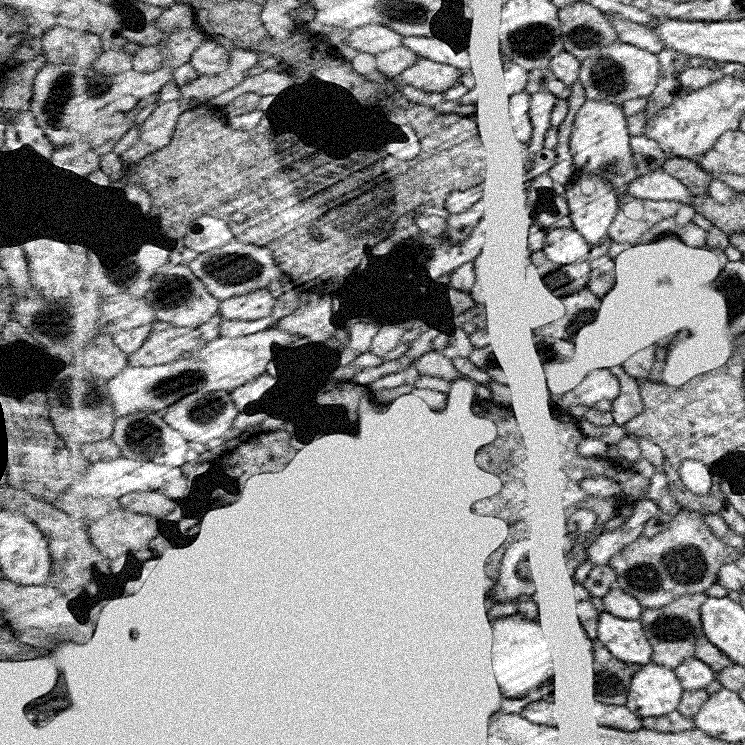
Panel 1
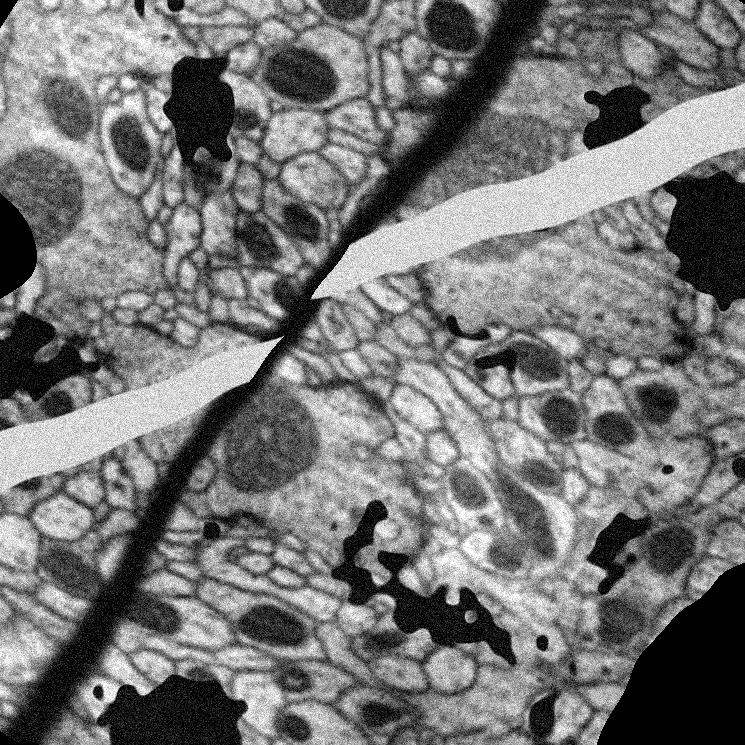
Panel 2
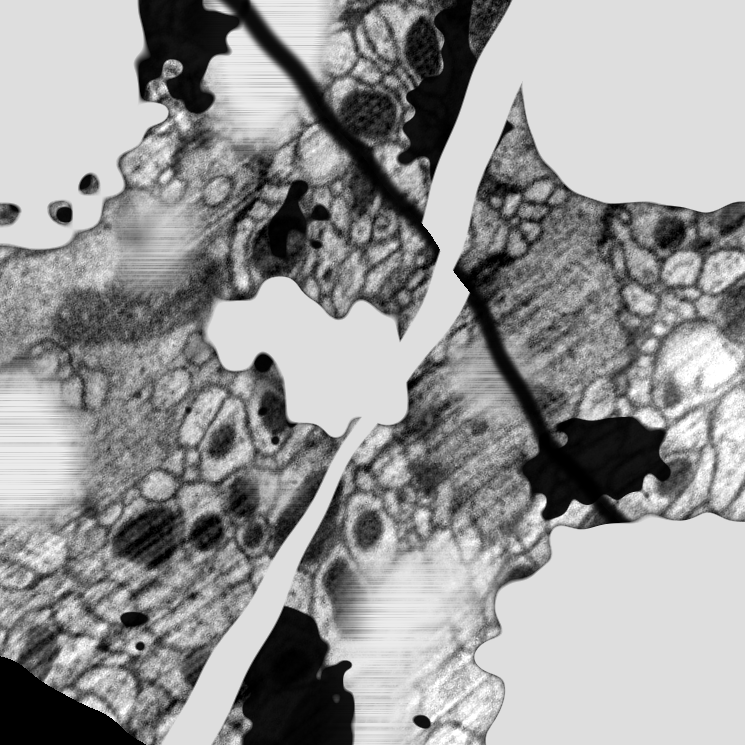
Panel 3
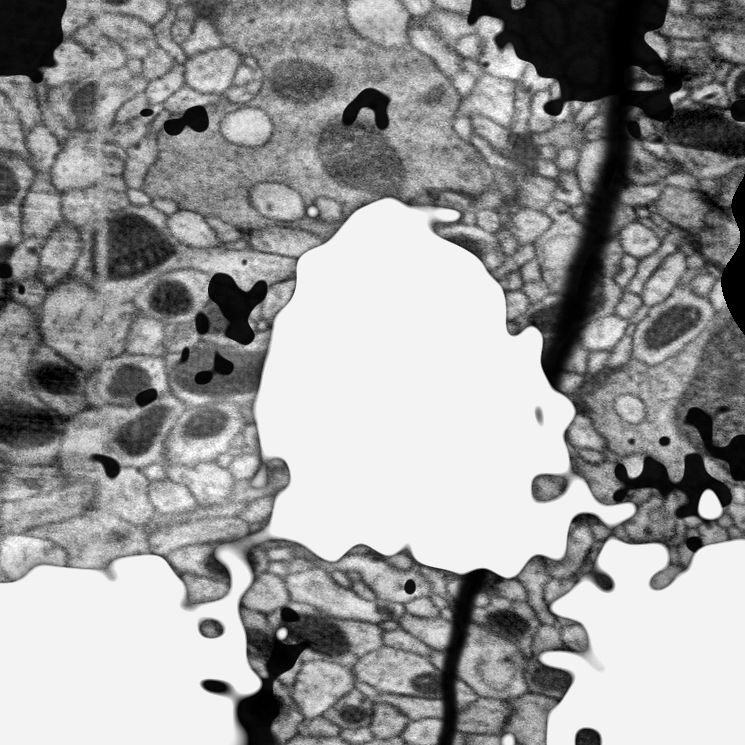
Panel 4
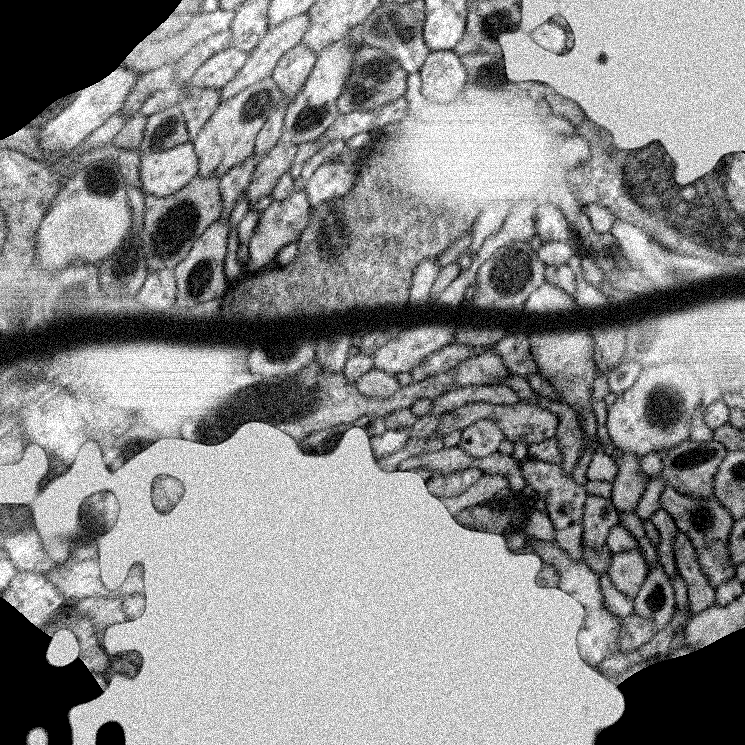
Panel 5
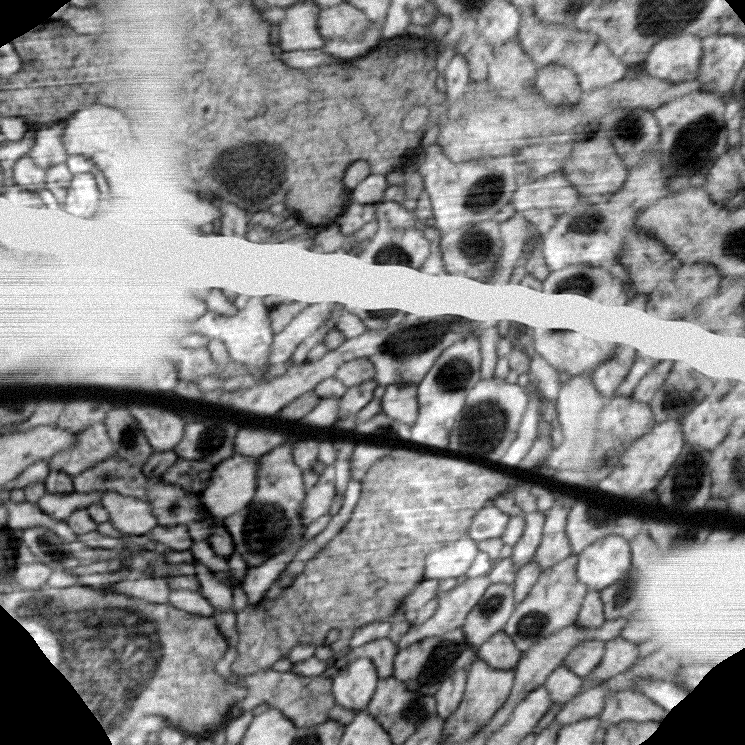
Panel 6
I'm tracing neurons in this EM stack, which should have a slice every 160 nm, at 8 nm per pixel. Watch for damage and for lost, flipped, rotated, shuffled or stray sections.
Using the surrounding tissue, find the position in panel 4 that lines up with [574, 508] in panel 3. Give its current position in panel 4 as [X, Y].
[328, 593]

